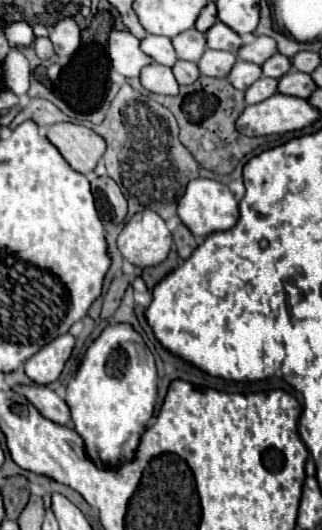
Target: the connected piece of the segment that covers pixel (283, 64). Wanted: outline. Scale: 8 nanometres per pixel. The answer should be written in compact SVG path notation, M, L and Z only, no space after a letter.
M274 54L270 56L264 64L262 64L262 74L270 76L270 78L282 78L282 74L286 74L292 68L290 58L286 58L284 54Z

